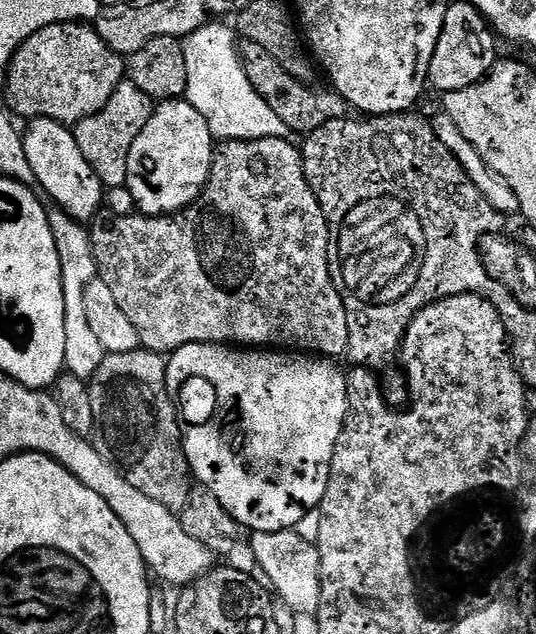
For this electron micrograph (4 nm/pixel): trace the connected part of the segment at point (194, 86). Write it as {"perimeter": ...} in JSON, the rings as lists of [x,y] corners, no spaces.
{"perimeter":[[[213,20],[191,32],[185,39],[185,55],[187,56],[187,88],[185,98],[207,120],[214,139],[225,142],[254,142],[260,138],[288,139],[291,132],[275,112],[251,88],[251,80],[247,80],[247,72],[243,72],[243,64],[239,53],[239,38],[234,27],[220,26],[220,21]]]}

